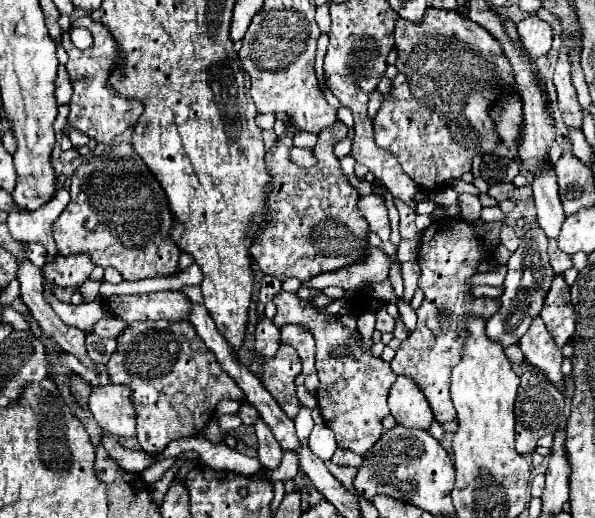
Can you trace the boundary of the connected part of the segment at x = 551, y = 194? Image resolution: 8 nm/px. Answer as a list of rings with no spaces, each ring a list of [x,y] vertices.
[[[547,163],[535,175],[537,177],[533,177],[533,195],[535,195],[539,225],[542,229],[545,229],[549,239],[557,239],[561,223],[565,221],[565,213],[563,213],[561,201],[559,201],[553,167]]]

